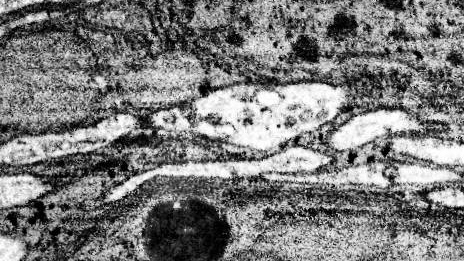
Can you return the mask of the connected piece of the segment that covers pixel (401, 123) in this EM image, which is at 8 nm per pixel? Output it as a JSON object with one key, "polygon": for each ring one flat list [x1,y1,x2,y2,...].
{"polygon":[[374,109,374,111,364,111,364,113,358,113,354,117,350,117,346,123,342,123,338,129,334,129,326,141,326,149,328,151,352,151,352,149,358,149,358,147,364,147,366,143,374,141,374,139,380,139,380,137,392,137,392,135,406,135,406,133,422,133,422,135,428,135,428,133,436,133,436,131,442,131,446,129,444,125,436,123,436,125,430,125,430,123,422,123,418,121,416,117,404,113,404,109]]}

